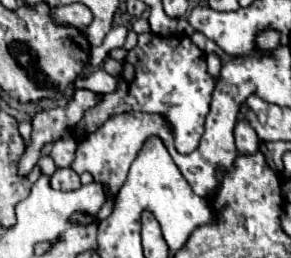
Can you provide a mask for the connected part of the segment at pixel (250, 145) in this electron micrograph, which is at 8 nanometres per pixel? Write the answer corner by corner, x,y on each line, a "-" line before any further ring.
238,121
238,125
236,125
236,129
234,129
234,139
236,139
236,151
242,155
242,153
246,153
246,155
250,155
250,153
256,153
258,151
258,145
260,145
260,141
258,141
258,135
256,135
256,131
248,125
248,121

